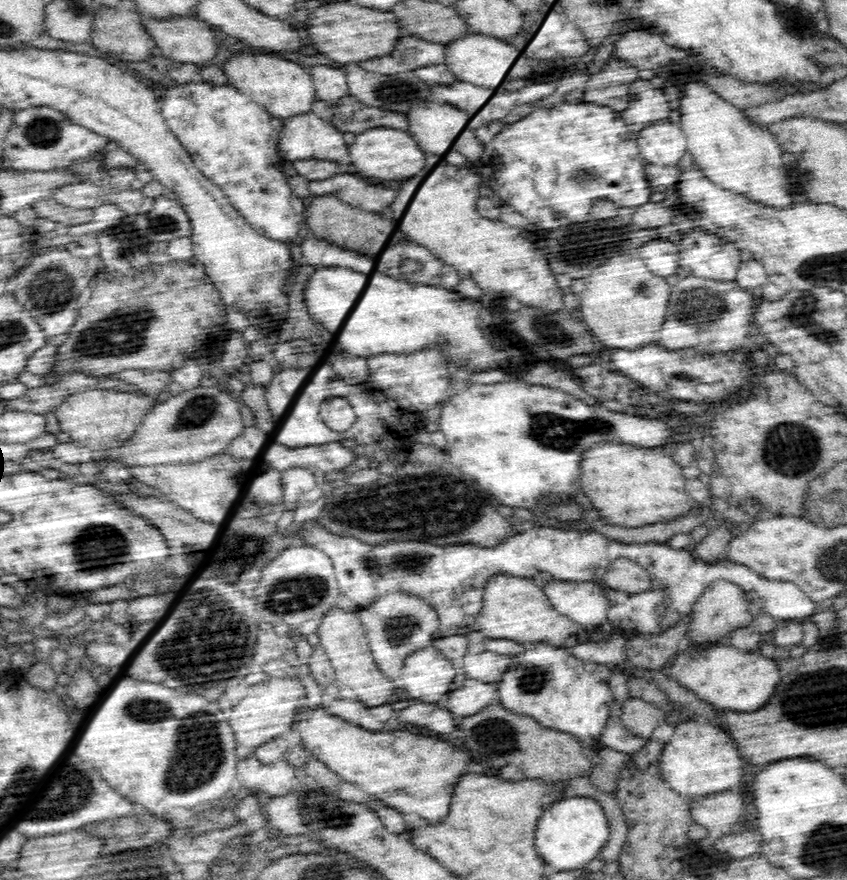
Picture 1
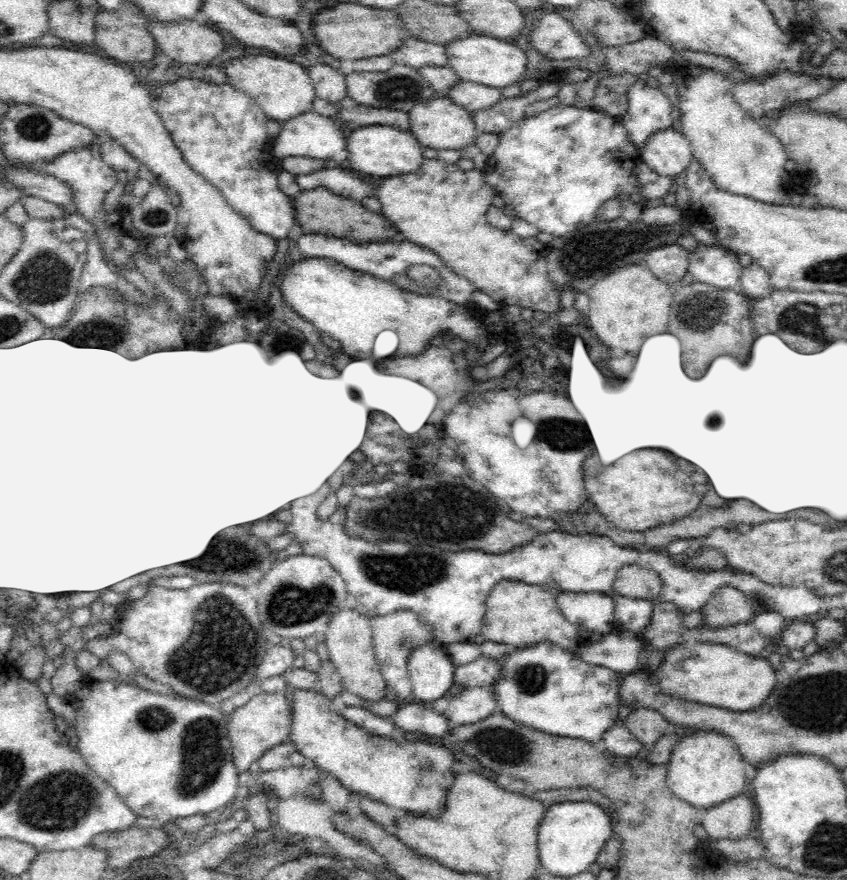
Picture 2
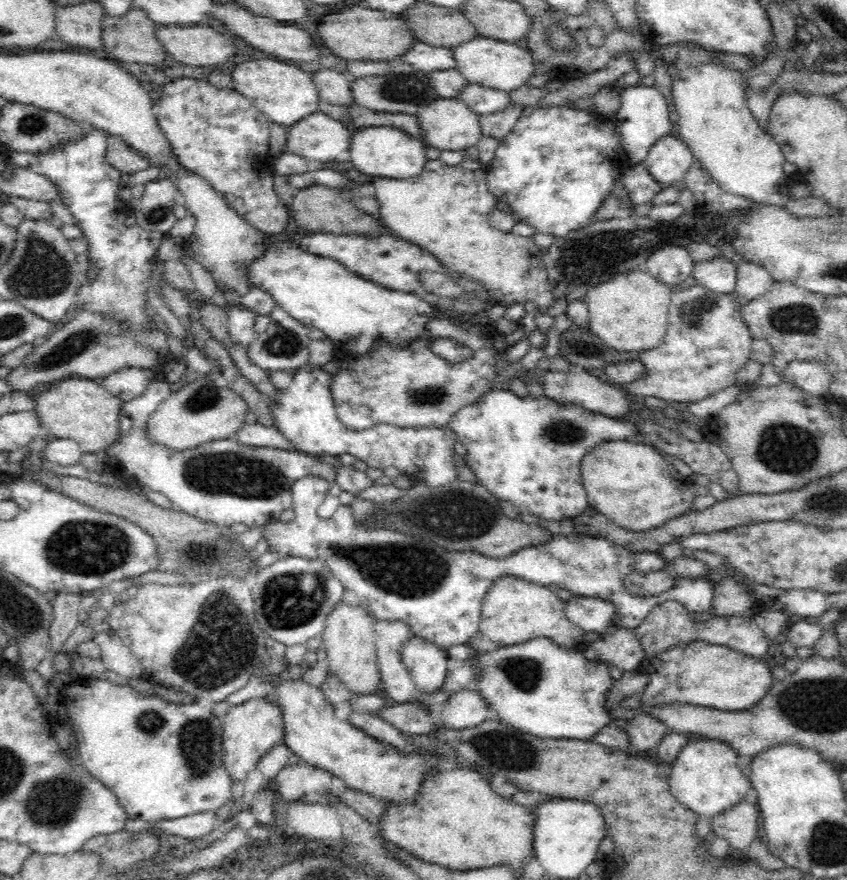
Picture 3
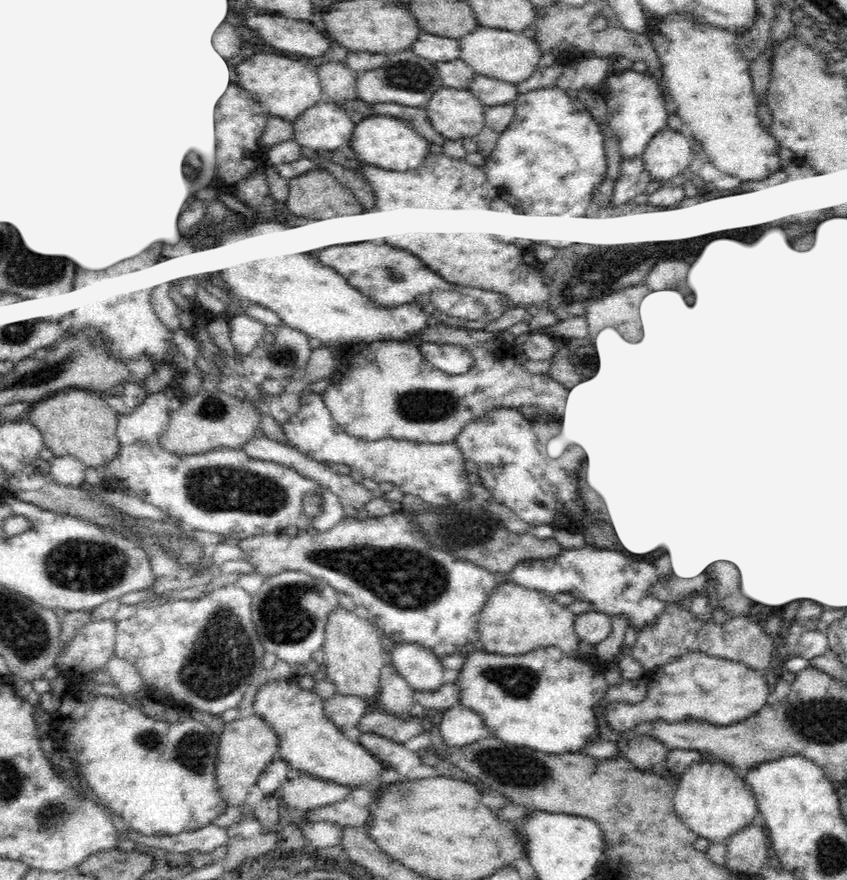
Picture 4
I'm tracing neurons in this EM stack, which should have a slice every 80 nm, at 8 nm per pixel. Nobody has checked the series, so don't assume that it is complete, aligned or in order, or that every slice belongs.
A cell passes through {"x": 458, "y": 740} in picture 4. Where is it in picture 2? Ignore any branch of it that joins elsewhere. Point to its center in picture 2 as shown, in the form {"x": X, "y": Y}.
{"x": 471, "y": 705}

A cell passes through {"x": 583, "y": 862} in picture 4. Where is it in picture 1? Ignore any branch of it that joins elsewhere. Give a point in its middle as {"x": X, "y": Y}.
{"x": 570, "y": 834}

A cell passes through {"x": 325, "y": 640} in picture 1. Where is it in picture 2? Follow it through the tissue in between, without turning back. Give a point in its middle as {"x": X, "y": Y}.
{"x": 349, "y": 638}

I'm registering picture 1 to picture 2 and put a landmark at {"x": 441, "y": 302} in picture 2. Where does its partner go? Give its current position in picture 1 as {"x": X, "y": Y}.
{"x": 432, "y": 296}

